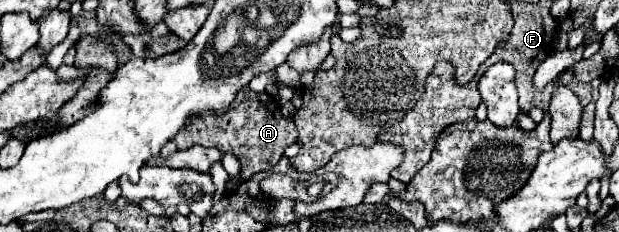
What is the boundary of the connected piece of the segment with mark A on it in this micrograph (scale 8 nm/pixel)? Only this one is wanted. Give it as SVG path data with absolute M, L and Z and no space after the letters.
M249 87L241 89L231 107L217 119L211 121L209 115L199 117L199 121L191 121L183 131L175 135L177 149L189 149L191 145L203 145L203 147L217 147L221 153L233 153L243 169L241 179L247 179L255 175L257 171L271 169L283 155L285 147L293 145L297 141L297 129L295 121L291 117L281 115L281 105L267 93L255 93Z

